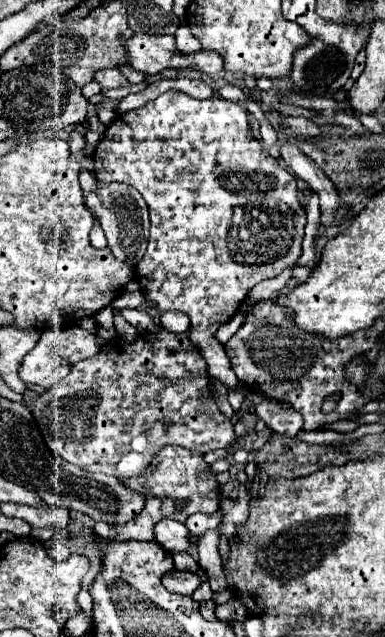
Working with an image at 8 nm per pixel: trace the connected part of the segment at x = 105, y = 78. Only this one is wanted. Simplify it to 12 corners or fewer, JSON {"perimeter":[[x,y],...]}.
{"perimeter":[[120,69],[96,73],[102,89],[128,87],[128,79]]}

